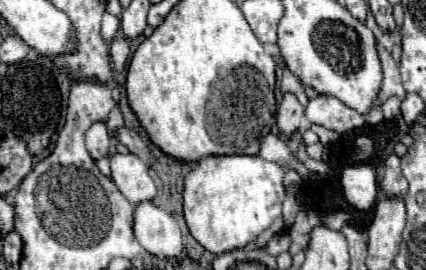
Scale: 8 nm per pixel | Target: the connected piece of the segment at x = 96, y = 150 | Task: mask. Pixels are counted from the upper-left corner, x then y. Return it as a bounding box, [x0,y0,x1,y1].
[86,122,110,160]

